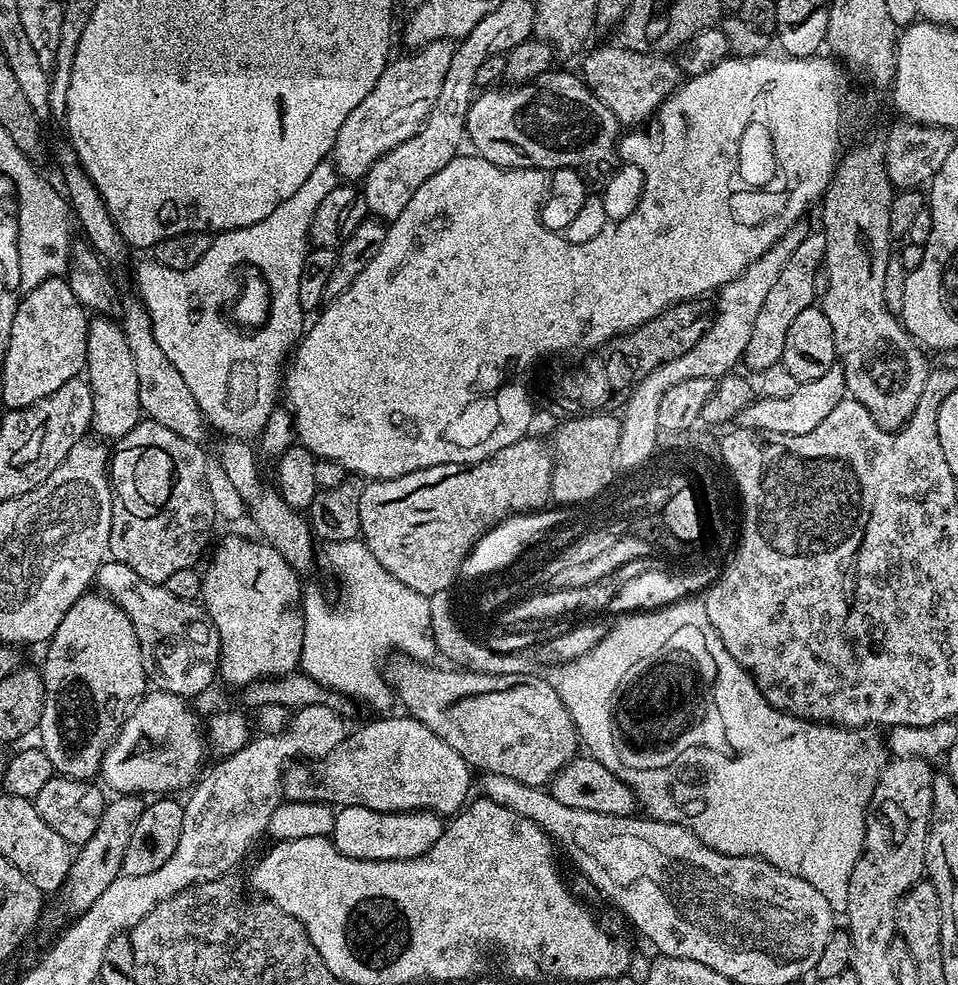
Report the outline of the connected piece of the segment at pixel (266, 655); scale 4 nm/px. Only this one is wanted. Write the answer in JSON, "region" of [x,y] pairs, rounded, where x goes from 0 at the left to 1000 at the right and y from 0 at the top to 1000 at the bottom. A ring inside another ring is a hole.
{"region":[[[238,544],[225,556],[217,578],[212,578],[209,609],[230,645],[229,689],[254,701],[267,690],[283,690],[310,681],[315,664],[316,619],[314,617],[314,586],[290,562],[283,552],[266,552],[255,544]]]}

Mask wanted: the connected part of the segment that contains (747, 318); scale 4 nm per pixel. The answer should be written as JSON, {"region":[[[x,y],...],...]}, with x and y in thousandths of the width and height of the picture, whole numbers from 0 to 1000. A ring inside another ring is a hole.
{"region":[[[838,230],[826,231],[795,262],[791,262],[770,282],[766,282],[755,292],[751,293],[745,305],[745,324],[737,335],[735,342],[716,359],[703,361],[690,374],[673,377],[667,383],[668,391],[660,398],[656,411],[651,414],[651,422],[647,426],[647,462],[645,471],[648,476],[668,475],[677,470],[684,462],[683,453],[690,446],[691,440],[687,432],[687,410],[695,396],[708,388],[716,388],[718,384],[741,384],[746,387],[753,382],[761,381],[764,374],[777,364],[779,347],[783,347],[783,339],[787,335],[787,327],[791,324],[791,315],[795,315],[795,307],[800,307],[800,298],[808,286],[812,286],[812,278],[820,270],[820,262],[829,258],[833,246],[837,246],[841,236]]]}

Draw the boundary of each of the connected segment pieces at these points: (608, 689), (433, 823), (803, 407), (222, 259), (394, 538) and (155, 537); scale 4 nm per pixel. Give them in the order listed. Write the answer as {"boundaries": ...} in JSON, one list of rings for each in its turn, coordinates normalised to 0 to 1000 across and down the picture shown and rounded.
{"boundaries":[[[[717,607],[706,612],[695,613],[680,620],[663,620],[648,624],[640,638],[636,637],[632,644],[618,659],[608,664],[602,670],[576,676],[570,682],[570,689],[578,696],[582,709],[591,717],[595,729],[601,738],[604,754],[612,758],[613,766],[628,774],[633,782],[637,782],[653,798],[664,805],[667,819],[682,832],[699,835],[718,841],[734,857],[763,869],[792,869],[793,857],[797,857],[797,868],[794,873],[805,873],[808,879],[827,889],[835,885],[827,873],[823,873],[823,865],[827,865],[827,828],[839,828],[839,832],[848,832],[848,837],[831,837],[835,845],[839,841],[848,841],[848,861],[860,861],[860,865],[852,865],[852,869],[860,869],[860,877],[864,877],[864,885],[873,885],[873,889],[881,889],[887,895],[887,887],[894,878],[899,863],[902,861],[902,826],[908,810],[912,806],[912,798],[916,798],[919,783],[927,777],[929,764],[923,760],[922,746],[914,742],[906,747],[905,739],[886,741],[859,733],[844,733],[833,727],[825,727],[811,723],[793,703],[788,690],[781,681],[767,670],[754,654],[754,648],[741,636],[741,627],[737,627],[734,608]]],[[[382,818],[355,820],[347,834],[344,852],[351,862],[375,873],[427,873],[445,867],[463,845],[465,834],[454,824],[396,824]]],[[[877,372],[862,376],[858,384],[838,387],[829,400],[820,404],[786,404],[770,423],[771,434],[800,437],[808,441],[846,441],[850,432],[858,432],[858,427],[866,421],[866,416],[882,405],[881,375]]],[[[339,164],[328,169],[324,181],[319,181],[319,185],[315,185],[315,189],[311,189],[311,194],[308,197],[303,197],[303,201],[299,201],[299,205],[294,205],[294,209],[290,209],[290,213],[286,213],[284,217],[278,217],[278,221],[273,221],[273,225],[265,225],[265,229],[253,229],[248,234],[229,237],[222,243],[219,254],[215,254],[215,258],[211,258],[209,265],[203,270],[198,270],[198,274],[177,274],[158,262],[151,262],[142,272],[142,293],[140,296],[152,311],[157,327],[161,331],[161,344],[164,345],[165,351],[169,351],[173,363],[177,363],[177,368],[182,368],[182,372],[185,374],[186,380],[190,380],[194,392],[198,392],[198,400],[203,400],[203,405],[206,406],[214,427],[220,434],[222,430],[228,438],[234,439],[230,441],[235,444],[266,444],[278,432],[278,424],[282,424],[285,413],[289,409],[288,398],[290,402],[290,393],[294,388],[294,375],[313,342],[319,336],[319,319],[311,307],[311,282],[315,282],[315,270],[324,255],[323,229],[326,227],[332,209],[336,209],[340,197],[344,197],[344,193],[349,193],[351,190],[353,190],[353,180],[346,165]]],[[[548,445],[528,453],[517,459],[508,467],[500,467],[498,471],[467,471],[466,473],[449,473],[445,477],[432,477],[428,481],[420,481],[415,485],[406,487],[384,487],[378,497],[378,510],[374,510],[374,526],[376,527],[376,544],[387,561],[399,571],[399,575],[411,583],[416,590],[424,592],[437,603],[453,605],[455,599],[460,599],[474,591],[473,584],[482,575],[489,560],[495,555],[501,546],[518,532],[523,531],[535,522],[557,520],[568,516],[571,503],[576,498],[576,461],[571,450],[564,447]]],[[[150,424],[145,430],[140,432],[140,437],[136,437],[136,441],[132,441],[123,449],[125,455],[122,459],[118,458],[115,463],[115,490],[117,492],[117,529],[115,530],[115,550],[113,551],[113,559],[116,568],[127,571],[132,575],[136,575],[136,579],[140,579],[140,583],[144,583],[144,587],[152,587],[152,591],[161,591],[162,593],[171,593],[173,587],[177,587],[177,583],[182,583],[186,579],[194,579],[195,577],[205,577],[208,574],[209,563],[217,554],[219,548],[219,538],[225,531],[227,523],[223,518],[222,510],[219,505],[218,494],[215,493],[215,477],[218,468],[215,465],[210,452],[203,447],[190,445],[190,441],[182,441],[182,437],[173,437],[173,432],[165,432],[165,428]]]]}

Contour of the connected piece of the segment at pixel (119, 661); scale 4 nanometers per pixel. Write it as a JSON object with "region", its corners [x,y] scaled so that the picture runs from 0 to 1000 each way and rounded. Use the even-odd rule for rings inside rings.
{"region":[[[93,599],[69,619],[69,627],[61,631],[61,640],[56,640],[46,660],[46,720],[40,740],[41,758],[45,759],[48,770],[52,770],[57,787],[96,792],[104,783],[113,754],[121,748],[130,727],[152,703],[148,660],[140,636],[118,609],[103,600]]]}

